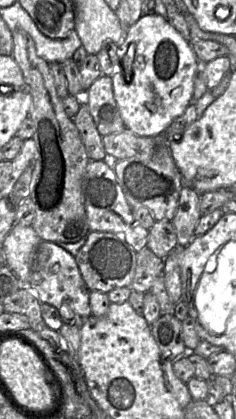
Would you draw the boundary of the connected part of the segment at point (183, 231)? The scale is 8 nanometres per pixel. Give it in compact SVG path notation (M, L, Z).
M184 186L180 192L178 207L171 220L179 247L187 247L195 237L194 230L202 216L199 211L200 196L190 187Z

